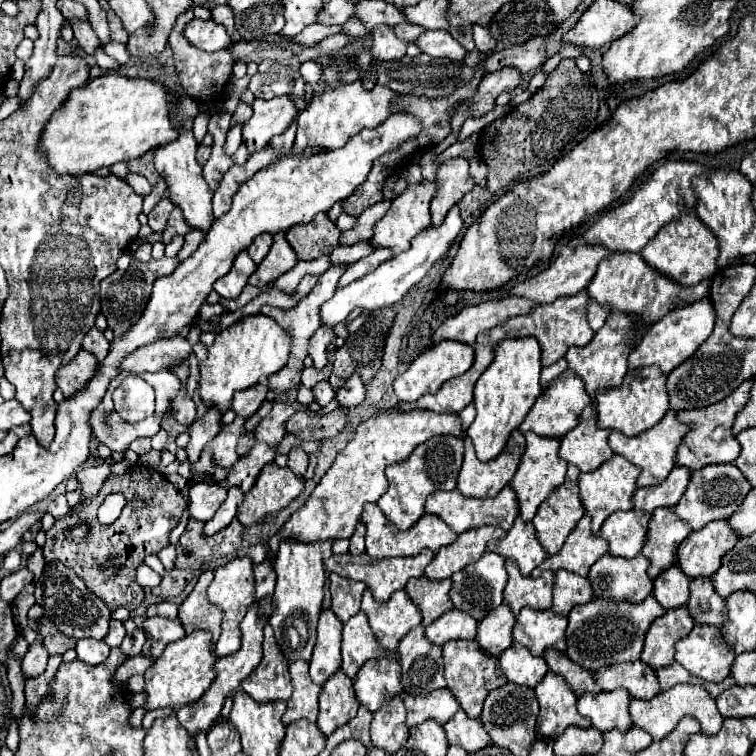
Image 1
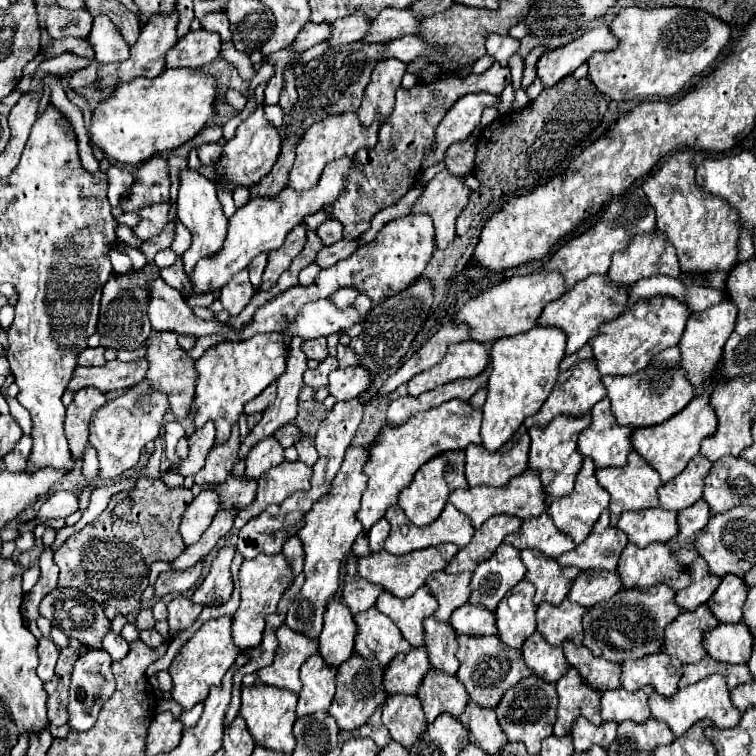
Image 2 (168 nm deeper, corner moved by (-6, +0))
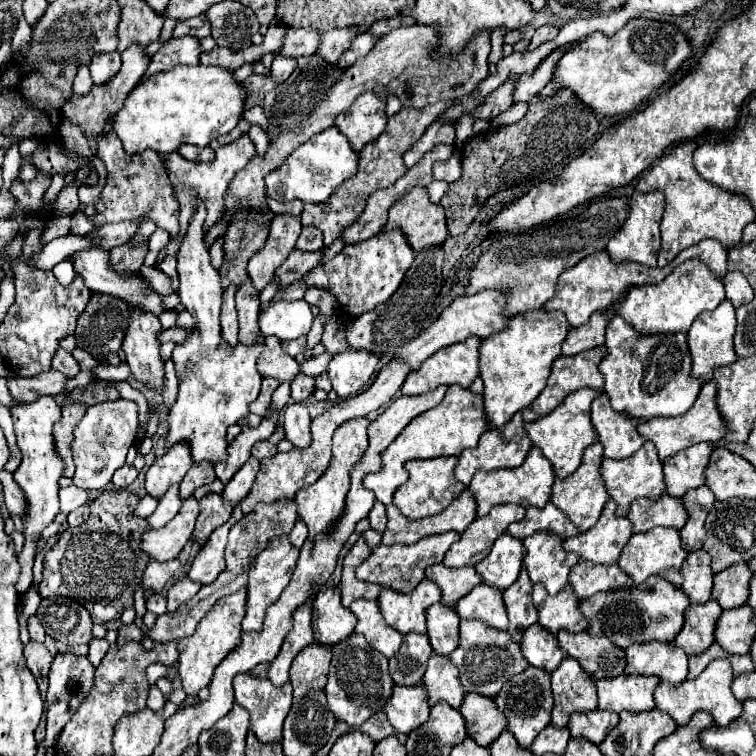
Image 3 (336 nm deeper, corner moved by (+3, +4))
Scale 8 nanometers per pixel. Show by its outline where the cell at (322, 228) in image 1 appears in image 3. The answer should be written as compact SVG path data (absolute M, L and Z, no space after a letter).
M169 328L169 330L163 330L161 334L159 334L159 338L161 338L161 342L181 342L181 340L185 340L187 338L187 332L189 330L185 330L185 328Z

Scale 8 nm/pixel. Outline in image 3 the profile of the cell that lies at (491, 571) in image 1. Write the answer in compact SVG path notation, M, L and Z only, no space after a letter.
M501 534L495 540L489 556L481 560L475 568L483 576L483 584L507 590L519 576L523 556L525 556L523 542L515 540L509 534Z

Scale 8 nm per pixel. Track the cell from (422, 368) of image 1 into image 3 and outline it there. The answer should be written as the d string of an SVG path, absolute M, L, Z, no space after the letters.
M471 336L463 342L457 342L453 346L447 346L447 348L441 348L437 350L431 358L427 358L421 368L417 372L411 372L403 386L401 386L401 394L407 394L407 396L413 396L413 394L423 394L423 392L429 392L429 390L435 390L437 386L451 386L451 384L459 384L463 388L469 388L471 382L479 376L479 344L481 344L481 338L477 336Z

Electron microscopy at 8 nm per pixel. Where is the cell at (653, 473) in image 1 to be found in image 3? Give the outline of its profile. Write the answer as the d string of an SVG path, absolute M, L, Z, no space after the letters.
M707 382L703 384L695 404L689 408L689 412L685 412L683 416L671 416L671 420L649 420L639 424L639 434L653 442L657 446L659 458L665 460L669 456L673 456L675 452L699 444L699 442L717 442L727 434L727 424L723 424L723 416L719 416L719 408L715 408L715 382Z

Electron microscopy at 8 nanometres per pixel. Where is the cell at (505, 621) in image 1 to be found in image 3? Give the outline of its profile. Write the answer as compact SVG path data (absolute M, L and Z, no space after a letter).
M521 568L517 582L511 584L503 592L503 600L507 606L507 614L509 614L509 630L507 632L513 636L515 642L519 642L523 638L523 632L539 620L539 614L535 612L535 606L531 600L531 586L533 584L527 576L527 570Z

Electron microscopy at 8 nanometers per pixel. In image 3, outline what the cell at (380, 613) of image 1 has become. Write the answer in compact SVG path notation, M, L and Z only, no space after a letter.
M423 580L413 592L401 594L395 590L383 588L379 594L379 604L385 622L399 630L401 634L409 632L427 632L427 618L425 610L441 600L441 590L431 580Z

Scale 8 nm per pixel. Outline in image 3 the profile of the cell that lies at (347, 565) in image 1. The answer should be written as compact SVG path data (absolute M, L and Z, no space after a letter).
M455 532L447 534L437 534L431 538L423 538L415 544L395 544L395 546L383 546L379 544L373 554L357 568L357 578L365 582L375 582L383 588L393 588L397 592L411 592L423 578L425 578L425 568L431 564L439 564L445 558L445 552L451 548L453 542L457 542L461 536Z

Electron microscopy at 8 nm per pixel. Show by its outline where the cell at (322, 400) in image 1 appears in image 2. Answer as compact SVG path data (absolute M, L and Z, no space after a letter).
M362 366L348 368L348 370L334 370L330 372L328 380L330 380L328 384L330 396L334 396L336 400L352 400L360 396L364 390L368 390L372 382L370 374Z

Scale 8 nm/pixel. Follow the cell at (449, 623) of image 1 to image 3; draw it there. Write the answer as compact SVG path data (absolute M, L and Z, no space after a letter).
M477 584L457 604L457 614L465 620L479 618L497 630L507 630L507 610L503 608L503 592L487 584Z

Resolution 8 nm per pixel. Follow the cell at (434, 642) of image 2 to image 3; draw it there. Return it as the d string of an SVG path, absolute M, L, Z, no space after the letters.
M433 604L427 610L427 634L435 654L451 654L459 644L459 614L445 604Z

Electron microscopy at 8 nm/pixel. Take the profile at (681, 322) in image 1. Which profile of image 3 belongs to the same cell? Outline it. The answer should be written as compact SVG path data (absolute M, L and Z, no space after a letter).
M723 300L719 304L719 308L705 312L703 316L697 316L691 330L687 332L689 336L689 350L691 350L691 358L693 358L693 370L691 376L693 378L701 378L701 380L711 380L713 378L713 368L715 366L725 366L737 360L735 348L733 348L733 334L735 334L735 310L731 306L729 300Z

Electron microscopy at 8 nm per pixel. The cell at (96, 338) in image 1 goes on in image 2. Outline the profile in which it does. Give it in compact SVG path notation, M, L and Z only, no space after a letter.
M98 346L98 348L86 348L78 356L78 364L80 366L102 366L104 362L106 362L106 358L104 358L104 348L102 346Z

